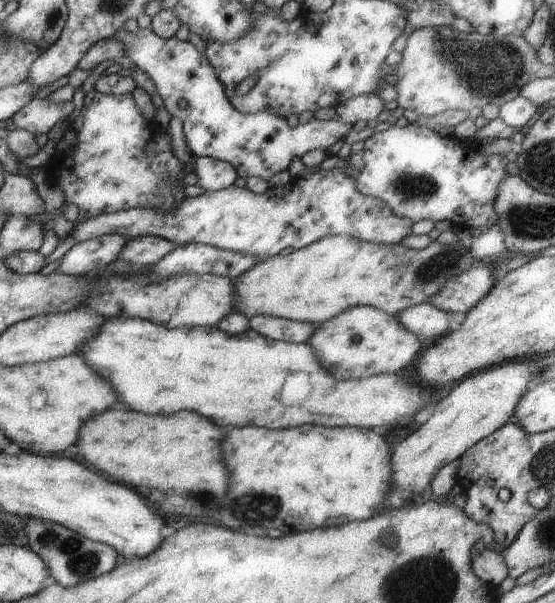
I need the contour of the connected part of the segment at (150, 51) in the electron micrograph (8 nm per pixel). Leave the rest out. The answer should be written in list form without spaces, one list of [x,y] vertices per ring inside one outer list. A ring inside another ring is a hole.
[[[122,26],[115,37],[124,45],[126,56],[154,81],[171,117],[182,121],[190,151],[196,157],[209,155],[212,159],[227,161],[244,179],[254,176],[272,183],[280,181],[294,157],[316,149],[329,149],[352,131],[352,125],[344,123],[340,117],[332,120],[312,118],[304,125],[290,127],[286,118],[267,111],[243,114],[226,99],[226,89],[210,61],[188,40],[179,40],[175,35],[164,39],[149,27],[132,33]]]

